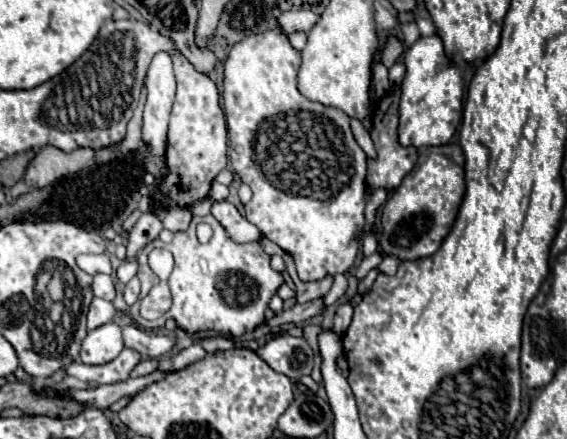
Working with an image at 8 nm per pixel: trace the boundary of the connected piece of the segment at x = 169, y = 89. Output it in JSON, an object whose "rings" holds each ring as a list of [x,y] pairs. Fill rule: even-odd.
{"rings":[[[157,52],[151,60],[149,70],[147,70],[147,102],[145,102],[145,112],[143,112],[143,142],[157,156],[163,156],[163,152],[165,152],[167,124],[169,124],[173,98],[175,98],[175,76],[173,76],[171,54]]]}

